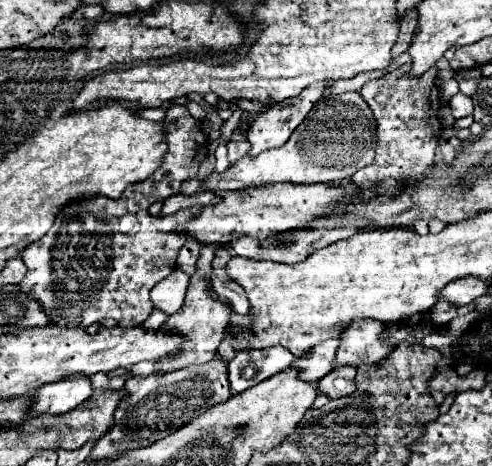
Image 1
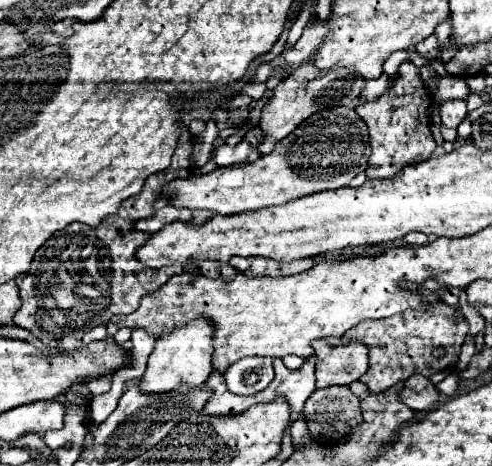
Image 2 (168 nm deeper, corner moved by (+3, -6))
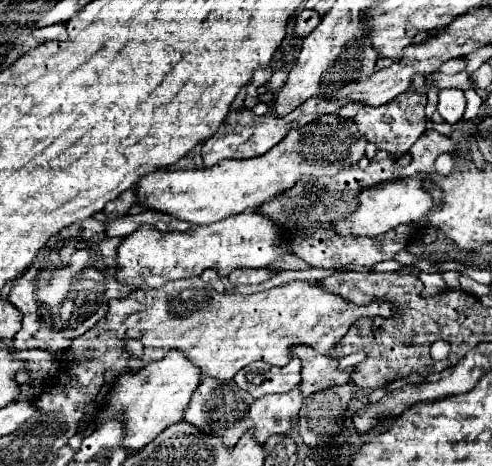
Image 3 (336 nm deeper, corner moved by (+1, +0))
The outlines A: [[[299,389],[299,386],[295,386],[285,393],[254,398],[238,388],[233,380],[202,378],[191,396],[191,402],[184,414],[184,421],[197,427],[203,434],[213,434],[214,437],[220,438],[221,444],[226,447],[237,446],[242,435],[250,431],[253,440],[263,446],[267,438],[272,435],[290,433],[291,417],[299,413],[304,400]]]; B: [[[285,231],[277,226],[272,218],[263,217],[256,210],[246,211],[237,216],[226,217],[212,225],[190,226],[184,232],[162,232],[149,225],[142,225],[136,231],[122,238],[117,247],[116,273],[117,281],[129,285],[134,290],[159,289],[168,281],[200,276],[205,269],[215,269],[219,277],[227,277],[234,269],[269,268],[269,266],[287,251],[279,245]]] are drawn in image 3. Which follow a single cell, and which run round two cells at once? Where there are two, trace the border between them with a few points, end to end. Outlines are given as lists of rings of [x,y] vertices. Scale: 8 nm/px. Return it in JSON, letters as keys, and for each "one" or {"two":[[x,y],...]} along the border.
{"A":"one","B":"one"}

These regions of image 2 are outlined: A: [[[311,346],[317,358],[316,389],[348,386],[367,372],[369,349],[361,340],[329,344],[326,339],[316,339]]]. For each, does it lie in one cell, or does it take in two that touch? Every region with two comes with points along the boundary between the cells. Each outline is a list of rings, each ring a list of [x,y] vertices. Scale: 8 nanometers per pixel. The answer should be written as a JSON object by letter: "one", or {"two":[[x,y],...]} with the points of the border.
{"A":"one"}

